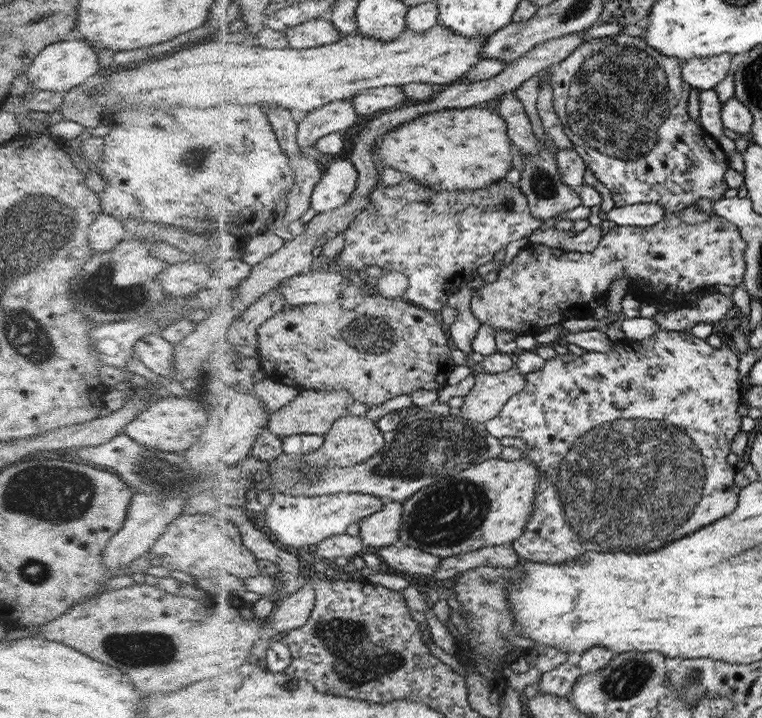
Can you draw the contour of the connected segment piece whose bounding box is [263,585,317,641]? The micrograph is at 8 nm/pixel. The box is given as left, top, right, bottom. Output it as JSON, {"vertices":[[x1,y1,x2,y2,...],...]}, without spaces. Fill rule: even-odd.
{"vertices":[[306,585,302,590,286,598,273,620,267,620,263,638,272,641,280,632,292,632,310,622,317,605,314,585]]}

